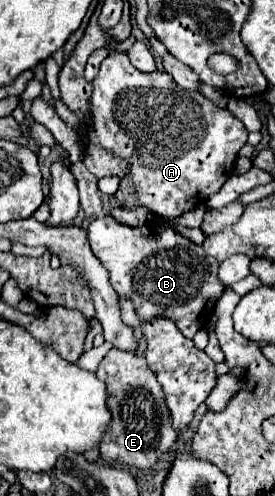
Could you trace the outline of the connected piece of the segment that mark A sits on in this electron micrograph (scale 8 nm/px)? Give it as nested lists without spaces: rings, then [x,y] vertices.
[[[108,44],[106,50],[108,58],[102,62],[98,76],[92,82],[94,90],[82,142],[84,146],[98,144],[114,156],[124,156],[130,162],[128,172],[122,176],[120,188],[114,194],[122,208],[146,208],[158,218],[178,218],[198,204],[204,204],[204,200],[224,186],[234,172],[238,150],[246,144],[248,132],[244,124],[228,110],[220,110],[198,92],[184,92],[184,88],[180,88],[166,72],[156,70],[144,74],[130,64],[126,52],[116,50],[112,44]]]

